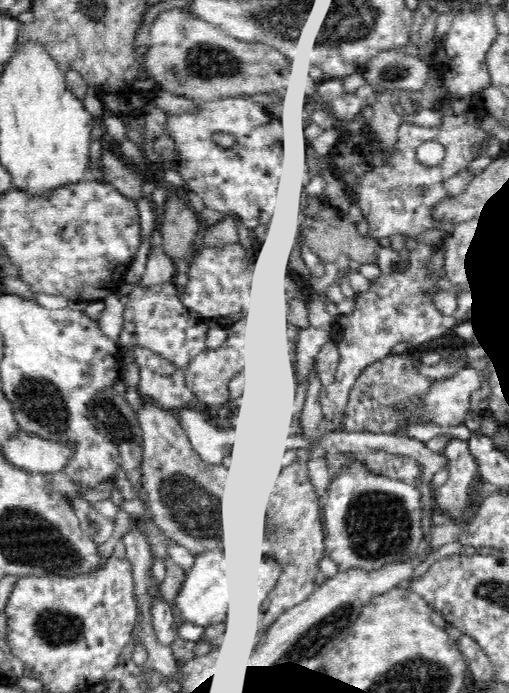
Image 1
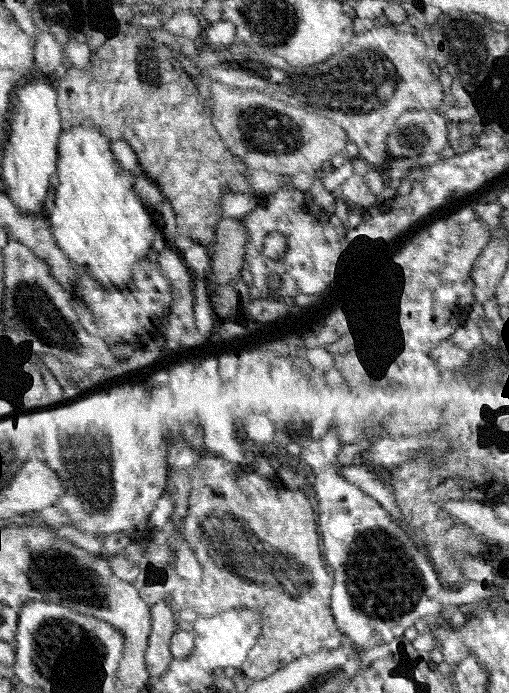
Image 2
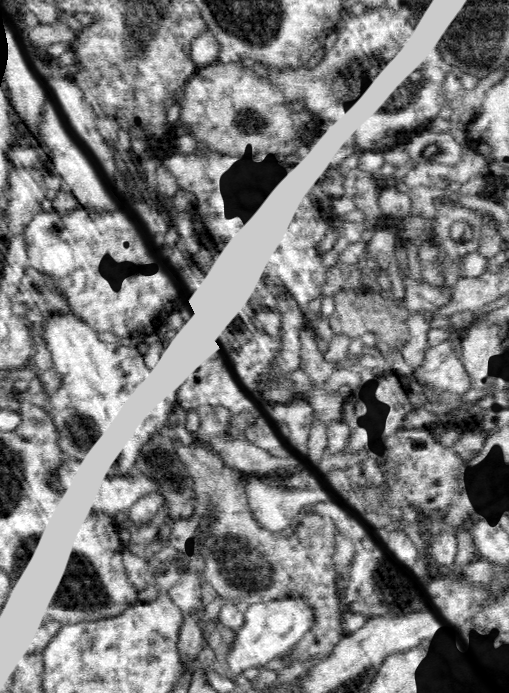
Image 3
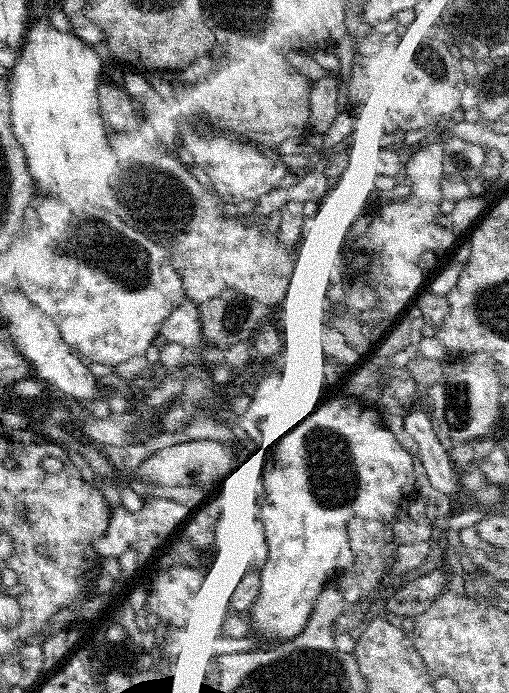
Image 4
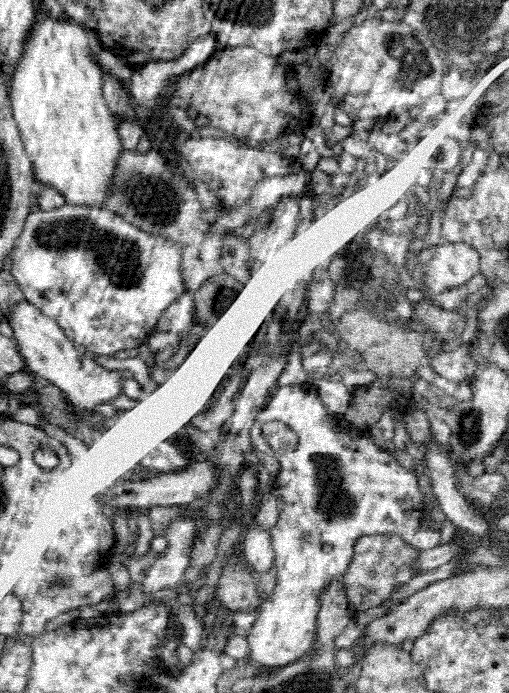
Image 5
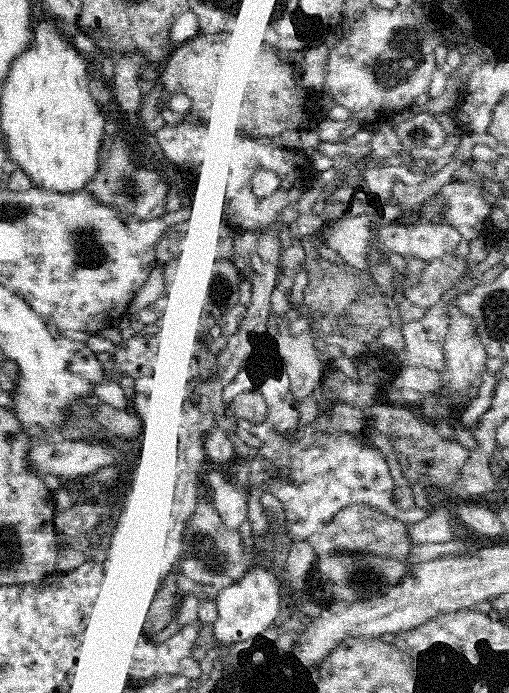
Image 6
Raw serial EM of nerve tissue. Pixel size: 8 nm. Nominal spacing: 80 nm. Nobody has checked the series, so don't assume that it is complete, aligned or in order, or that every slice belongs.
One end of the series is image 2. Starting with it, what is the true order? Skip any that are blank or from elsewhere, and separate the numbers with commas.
2, 1, 3, 6, 5, 4

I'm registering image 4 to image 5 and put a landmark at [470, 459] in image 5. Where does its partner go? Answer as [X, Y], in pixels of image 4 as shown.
[459, 432]

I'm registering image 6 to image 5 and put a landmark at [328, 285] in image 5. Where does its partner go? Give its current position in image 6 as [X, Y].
[298, 258]

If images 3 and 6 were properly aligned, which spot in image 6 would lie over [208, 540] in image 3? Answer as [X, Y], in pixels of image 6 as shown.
[176, 523]

